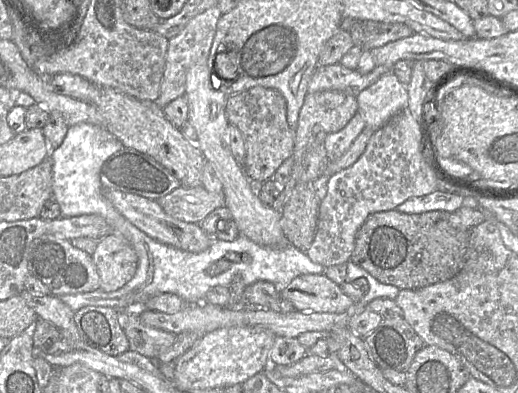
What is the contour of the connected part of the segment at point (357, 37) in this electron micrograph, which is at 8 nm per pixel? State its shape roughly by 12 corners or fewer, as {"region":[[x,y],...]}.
{"region":[[355,20],[354,45],[372,50],[411,36],[403,23]]}

